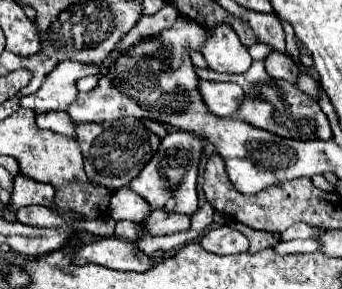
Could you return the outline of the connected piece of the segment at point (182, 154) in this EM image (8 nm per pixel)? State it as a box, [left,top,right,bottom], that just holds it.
[130,130,204,216]

